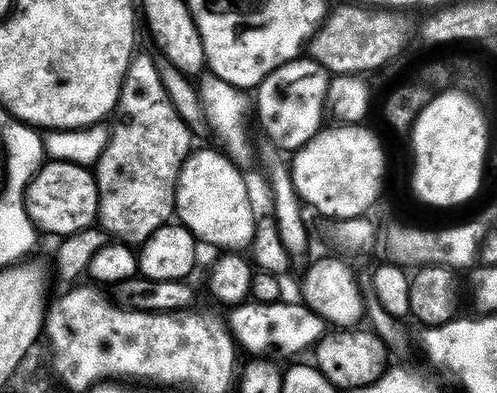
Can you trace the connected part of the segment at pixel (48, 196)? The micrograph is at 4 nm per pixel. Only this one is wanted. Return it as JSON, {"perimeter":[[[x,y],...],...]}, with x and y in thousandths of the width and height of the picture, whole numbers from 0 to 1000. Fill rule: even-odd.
{"perimeter":[[[123,407],[91,415],[56,468],[48,496],[56,550],[82,593],[131,606],[195,578],[201,557],[201,496],[193,471],[193,440],[185,427]]]}

